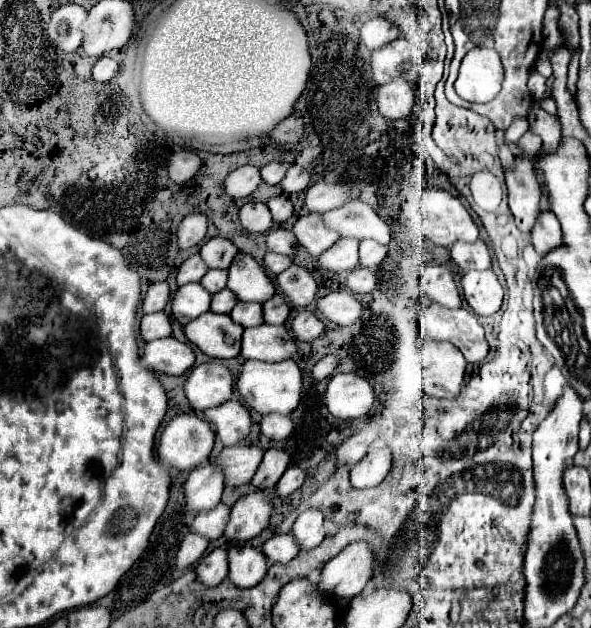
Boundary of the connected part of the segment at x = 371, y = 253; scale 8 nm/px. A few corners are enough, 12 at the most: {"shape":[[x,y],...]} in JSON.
{"shape":[[371,239],[359,245],[361,267],[381,265],[387,247]]}

